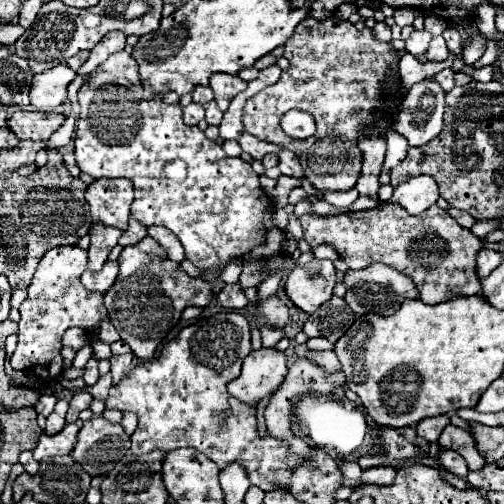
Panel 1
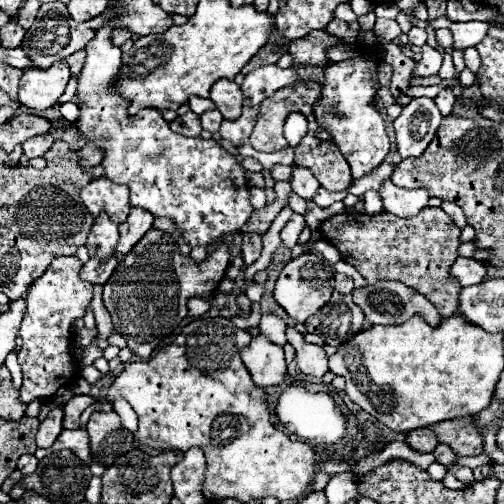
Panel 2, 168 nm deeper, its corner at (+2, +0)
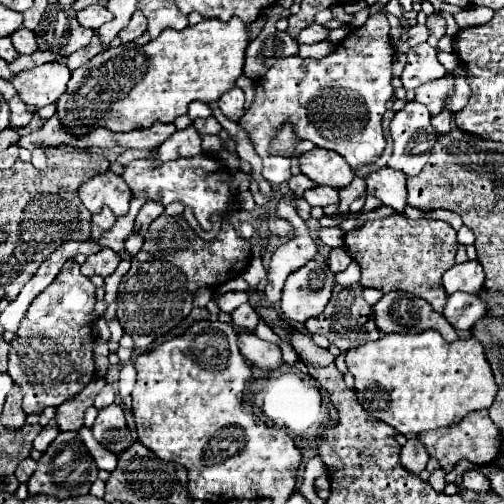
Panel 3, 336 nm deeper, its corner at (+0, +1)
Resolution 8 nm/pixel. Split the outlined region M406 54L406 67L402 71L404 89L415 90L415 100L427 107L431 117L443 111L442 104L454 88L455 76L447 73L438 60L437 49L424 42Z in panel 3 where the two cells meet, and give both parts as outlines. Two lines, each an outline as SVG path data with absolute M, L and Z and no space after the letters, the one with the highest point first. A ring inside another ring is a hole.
M427 42L410 47L405 54L406 67L400 79L406 90L415 90L448 74L444 65L438 60L437 49Z
M451 73L438 80L421 85L415 89L415 100L427 107L431 117L443 111L442 104L448 98L455 84L455 76Z

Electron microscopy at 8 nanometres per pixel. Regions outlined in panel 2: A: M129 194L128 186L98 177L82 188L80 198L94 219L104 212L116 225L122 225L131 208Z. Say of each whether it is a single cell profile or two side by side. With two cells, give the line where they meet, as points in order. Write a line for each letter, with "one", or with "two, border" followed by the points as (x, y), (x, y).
A: one

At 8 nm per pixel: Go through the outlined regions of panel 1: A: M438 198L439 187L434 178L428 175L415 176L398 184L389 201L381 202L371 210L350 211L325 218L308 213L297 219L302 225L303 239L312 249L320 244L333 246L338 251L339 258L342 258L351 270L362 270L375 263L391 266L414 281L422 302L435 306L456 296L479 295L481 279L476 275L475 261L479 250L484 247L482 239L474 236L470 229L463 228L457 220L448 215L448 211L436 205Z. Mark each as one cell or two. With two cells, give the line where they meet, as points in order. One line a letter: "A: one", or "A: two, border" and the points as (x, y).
A: two, border (388, 201), (396, 203), (412, 215), (420, 213), (433, 203), (435, 204)

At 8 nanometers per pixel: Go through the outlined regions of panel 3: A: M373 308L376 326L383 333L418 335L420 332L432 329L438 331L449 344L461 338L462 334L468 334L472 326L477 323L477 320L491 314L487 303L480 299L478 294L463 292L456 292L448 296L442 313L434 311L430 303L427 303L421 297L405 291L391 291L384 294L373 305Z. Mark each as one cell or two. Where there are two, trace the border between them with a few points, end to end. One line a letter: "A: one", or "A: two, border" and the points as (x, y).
A: two, border (442, 313), (451, 324), (462, 333)

